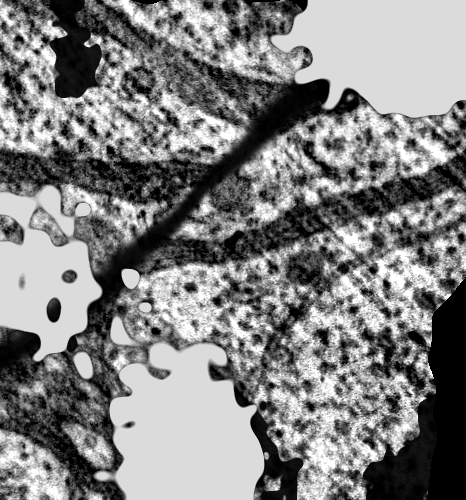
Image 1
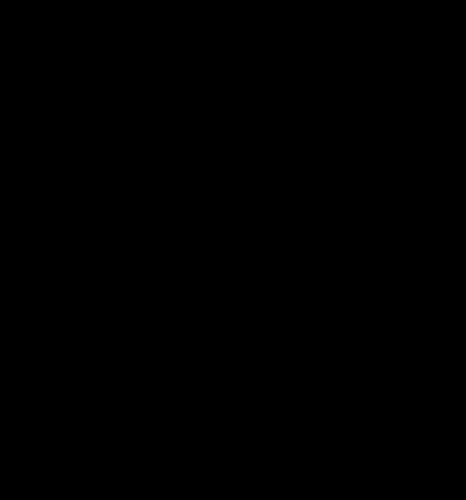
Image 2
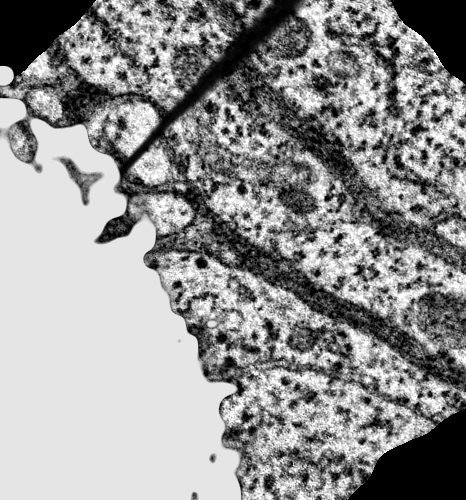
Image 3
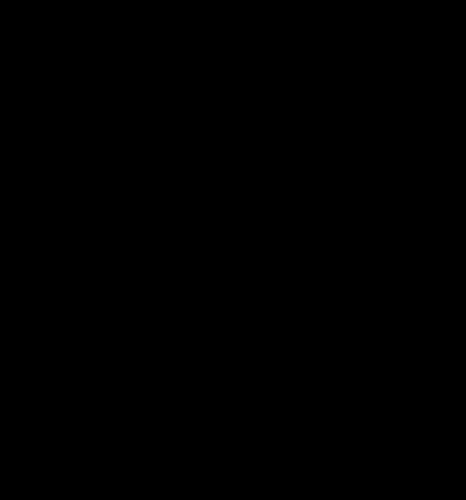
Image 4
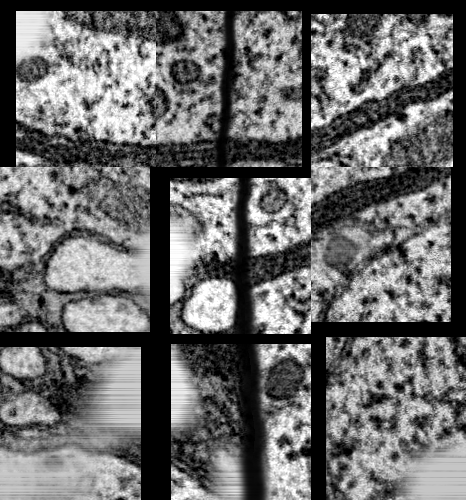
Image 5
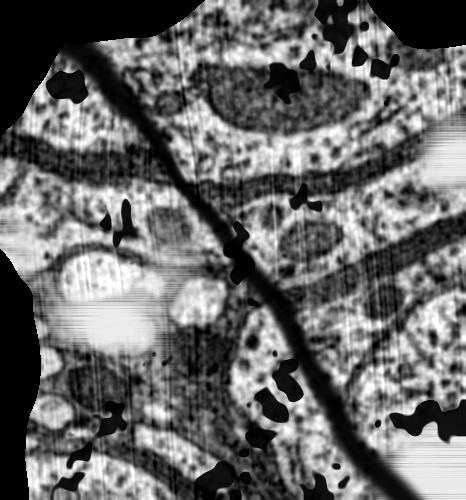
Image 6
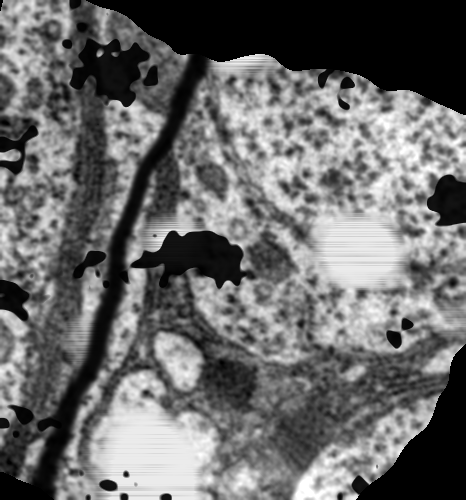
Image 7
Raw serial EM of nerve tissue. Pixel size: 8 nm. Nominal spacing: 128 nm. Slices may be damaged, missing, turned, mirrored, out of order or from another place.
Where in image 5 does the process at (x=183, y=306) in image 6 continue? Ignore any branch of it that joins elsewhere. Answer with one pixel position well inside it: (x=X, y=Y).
(x=213, y=308)

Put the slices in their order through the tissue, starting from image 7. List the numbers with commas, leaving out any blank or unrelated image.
7, 3, 5, 1, 6

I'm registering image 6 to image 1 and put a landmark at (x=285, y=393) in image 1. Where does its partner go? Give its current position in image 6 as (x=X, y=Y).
(x=365, y=431)

